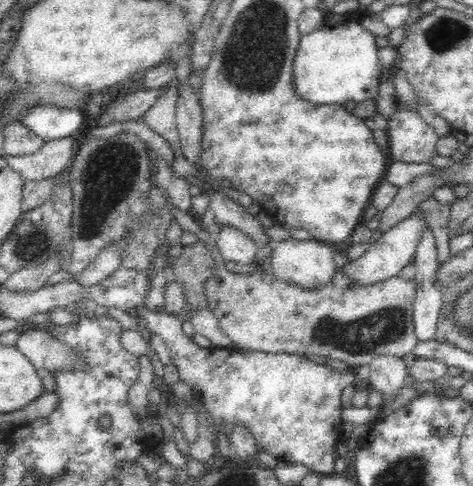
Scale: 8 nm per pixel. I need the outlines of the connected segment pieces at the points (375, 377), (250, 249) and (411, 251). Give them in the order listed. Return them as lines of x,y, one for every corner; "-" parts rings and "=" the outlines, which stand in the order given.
380,354
369,366
369,385
380,391
385,404
391,404
406,386
406,364
403,358
=
225,225
214,235
222,258
240,264
253,264
258,248
241,230
=
412,212
406,219
401,220
396,226
389,228
370,248
358,259
346,261
341,269
346,278
351,280
349,284
357,286
372,286
382,280
388,280
392,276
397,276
404,266
410,262
410,258
415,255
417,240
422,231
429,229
429,224
423,216

